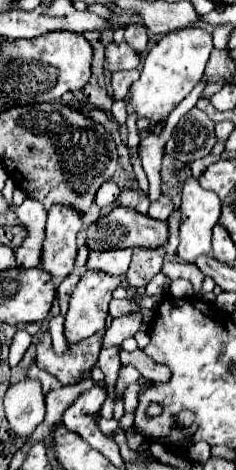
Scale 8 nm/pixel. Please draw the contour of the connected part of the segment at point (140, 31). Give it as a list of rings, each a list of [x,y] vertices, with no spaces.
[[[130,23],[124,31],[124,39],[126,43],[136,51],[136,53],[144,53],[146,51],[146,43],[148,43],[148,35],[146,35],[146,27],[140,23]]]

